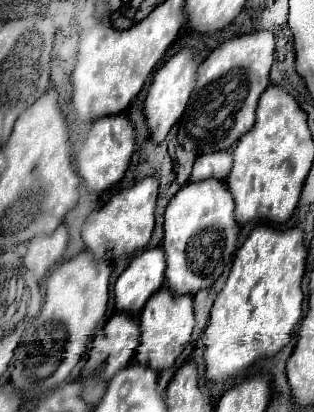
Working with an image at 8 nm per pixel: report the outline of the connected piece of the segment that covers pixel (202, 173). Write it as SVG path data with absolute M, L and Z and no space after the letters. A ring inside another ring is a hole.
M218 150L210 154L202 154L194 162L194 170L190 180L208 180L208 178L218 178L224 180L232 170L232 152L230 150Z

